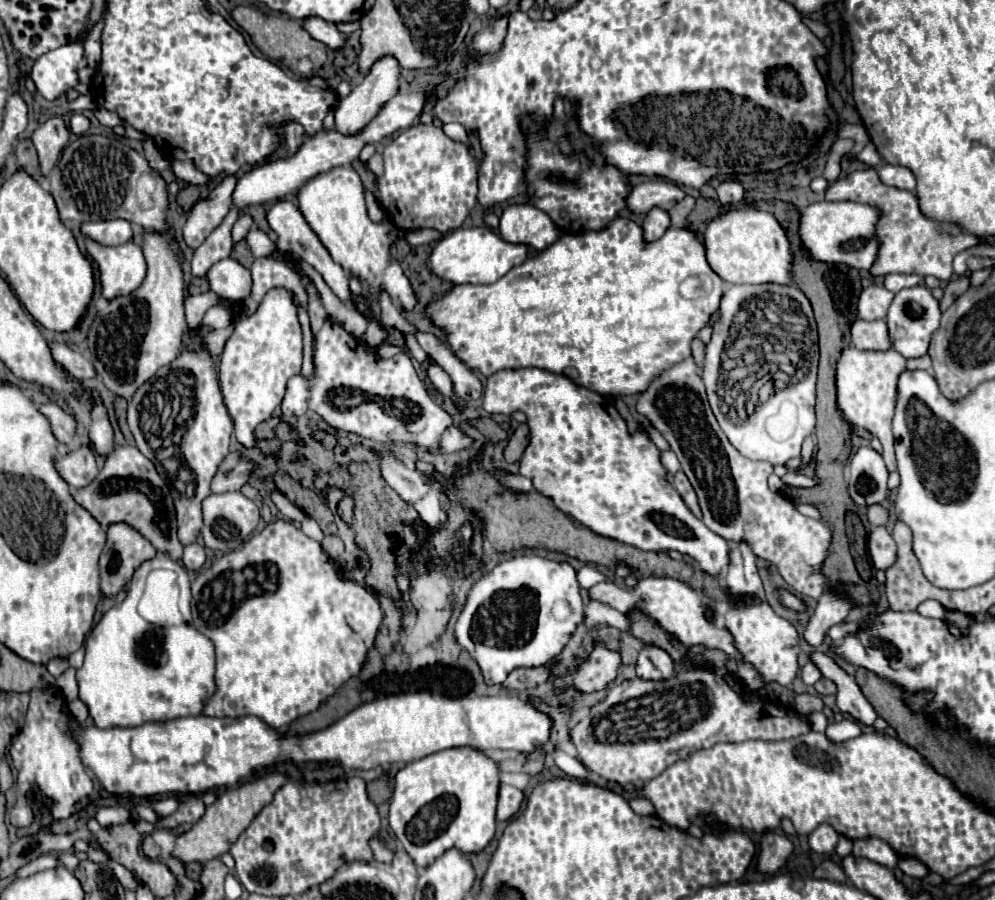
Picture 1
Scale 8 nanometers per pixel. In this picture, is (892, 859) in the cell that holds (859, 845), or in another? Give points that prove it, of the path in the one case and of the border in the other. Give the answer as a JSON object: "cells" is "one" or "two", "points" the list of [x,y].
{"cells":"one","points":[[885,857]]}

